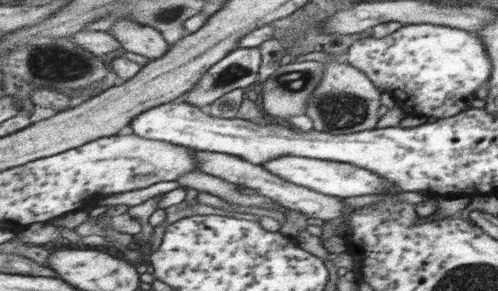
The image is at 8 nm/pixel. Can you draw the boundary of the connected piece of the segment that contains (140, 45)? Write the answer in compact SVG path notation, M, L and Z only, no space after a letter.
M133 18L121 19L111 33L122 41L124 51L144 55L151 60L165 56L171 49L169 40L159 29L141 25Z

